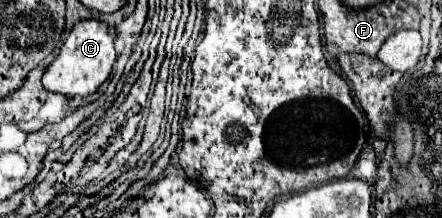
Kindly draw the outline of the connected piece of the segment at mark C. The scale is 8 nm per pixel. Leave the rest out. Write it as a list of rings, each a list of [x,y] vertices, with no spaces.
[[[97,18],[79,20],[69,32],[67,40],[61,46],[59,56],[51,62],[51,66],[43,74],[43,86],[51,92],[59,92],[63,96],[89,96],[93,94],[111,74],[113,64],[117,62],[115,36],[109,32],[109,26]]]

